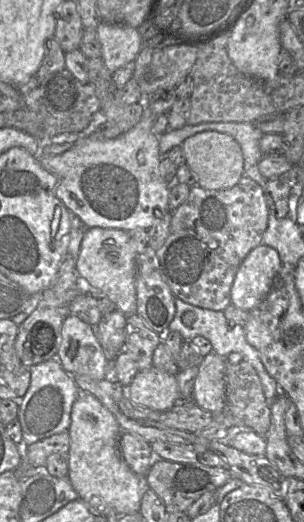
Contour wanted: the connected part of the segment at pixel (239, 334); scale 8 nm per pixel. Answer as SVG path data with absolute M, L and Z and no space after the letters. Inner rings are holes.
M175 297L176 313L168 327L168 331L178 332L185 341L191 341L196 336L203 336L208 339L212 345L212 351L219 356L226 359L226 357L233 352L240 353L243 360L247 361L256 370L260 378L263 392L267 403L272 405L280 390L278 383L272 378L264 367L259 352L248 343L246 340L245 329L241 325L236 325L232 321L227 320L222 311L213 311L210 309L200 308ZM186 312L192 312L195 315L195 320L190 326L184 325L182 322L182 315Z

